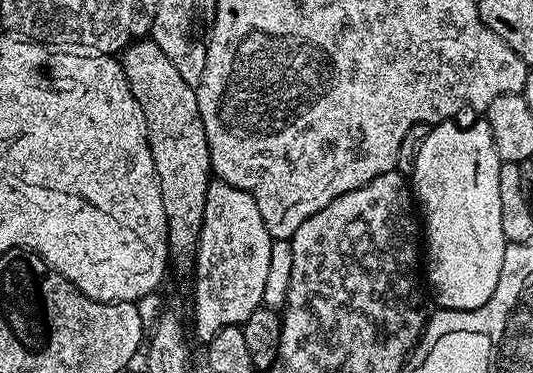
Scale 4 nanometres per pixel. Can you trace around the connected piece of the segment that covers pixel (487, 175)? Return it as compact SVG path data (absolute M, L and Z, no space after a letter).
M485 119L466 126L454 124L458 123L441 122L433 126L424 139L416 155L412 193L421 206L424 257L430 260L430 266L424 269L424 281L429 292L430 289L434 292L433 304L440 309L472 311L484 307L484 303L492 299L504 267L508 242L504 227L500 227L500 167L503 162Z

